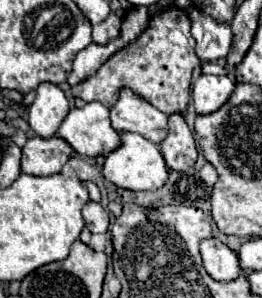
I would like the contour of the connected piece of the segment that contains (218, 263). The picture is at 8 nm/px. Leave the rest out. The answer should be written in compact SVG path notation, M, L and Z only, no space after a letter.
M210 237L200 241L200 253L204 261L204 269L208 275L216 281L232 281L240 273L238 257L232 253L228 245L224 245L220 239Z

